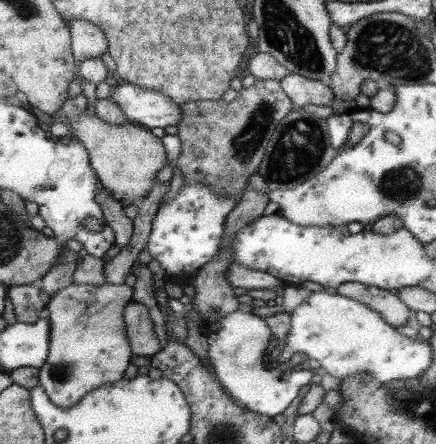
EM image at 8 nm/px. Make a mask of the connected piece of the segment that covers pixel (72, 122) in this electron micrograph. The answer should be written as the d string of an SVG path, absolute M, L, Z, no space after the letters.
M61 108L56 109L51 118L53 122L60 120L70 126L74 137L88 150L90 166L100 183L124 207L142 202L144 195L148 195L148 191L157 181L158 171L166 166L166 150L162 139L154 136L150 129L142 125L129 121L114 125L100 119L96 113L91 114L87 108L74 118L66 117Z

